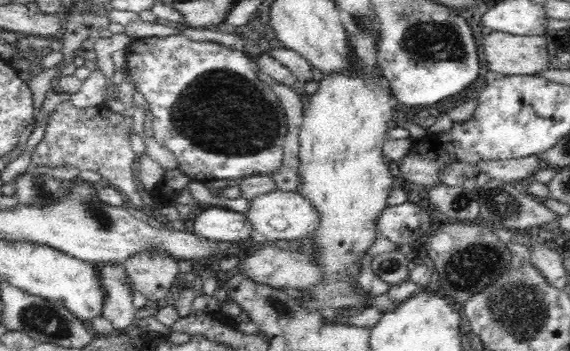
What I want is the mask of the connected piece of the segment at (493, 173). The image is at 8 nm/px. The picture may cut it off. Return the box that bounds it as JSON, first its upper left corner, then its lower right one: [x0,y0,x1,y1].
[476,155,540,183]

